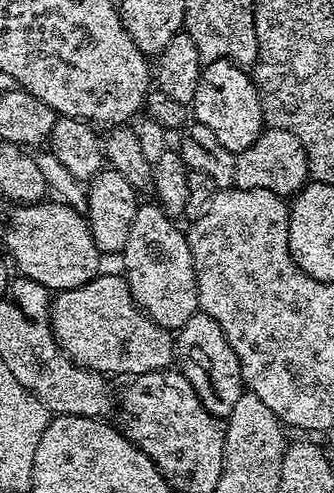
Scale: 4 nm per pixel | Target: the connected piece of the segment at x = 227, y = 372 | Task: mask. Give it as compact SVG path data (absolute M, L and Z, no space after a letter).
M199 313L188 317L188 321L178 328L174 341L174 363L192 385L208 413L219 417L232 413L236 401L240 401L244 393L240 361L236 361L236 353L232 353L228 337L224 337L224 329L220 329L212 317Z

